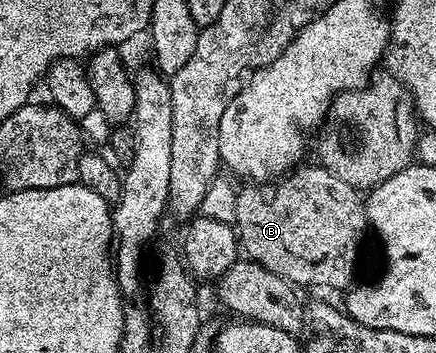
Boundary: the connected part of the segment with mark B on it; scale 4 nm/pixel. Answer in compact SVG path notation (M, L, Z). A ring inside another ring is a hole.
M301 164L272 184L245 184L237 190L235 229L239 246L252 261L294 287L330 286L345 292L354 285L357 253L370 229L362 195L320 164Z

